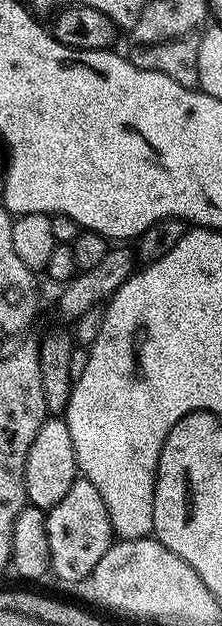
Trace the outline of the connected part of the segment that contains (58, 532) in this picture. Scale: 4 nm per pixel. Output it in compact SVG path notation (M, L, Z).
M75 479L72 487L68 487L68 495L56 503L46 515L46 526L48 527L48 551L50 552L50 573L58 576L62 581L82 581L93 574L96 563L104 559L104 551L108 551L114 544L114 528L108 519L108 507L104 507L104 499L100 491L91 481L85 479Z

